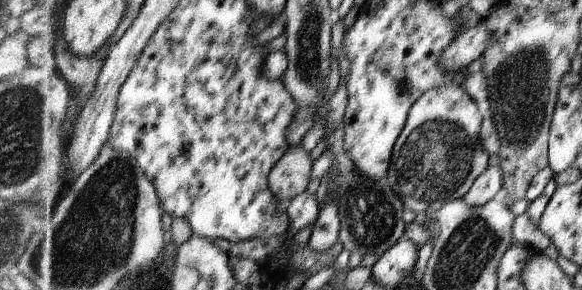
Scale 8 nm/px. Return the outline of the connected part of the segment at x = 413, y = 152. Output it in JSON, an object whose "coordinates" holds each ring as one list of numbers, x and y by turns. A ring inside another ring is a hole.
{"coordinates":[[450,84,425,91,410,109,405,127,393,147,388,176,395,183,395,190,403,195,401,199,405,200,406,207,419,216,433,214,447,203,463,199,463,195,470,191,476,179,487,170,488,152,482,149,478,141,480,125,483,125,482,117,470,96,464,87]]}

